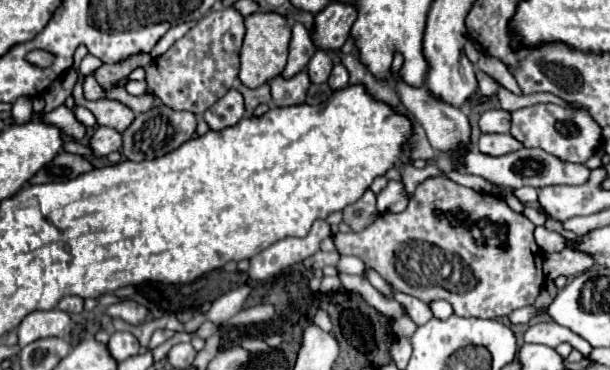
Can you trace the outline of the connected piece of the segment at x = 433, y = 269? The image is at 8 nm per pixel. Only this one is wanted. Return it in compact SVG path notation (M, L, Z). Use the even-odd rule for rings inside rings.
M428 177L416 187L408 207L402 213L380 215L360 233L336 233L334 243L342 255L360 257L368 267L374 267L394 289L402 293L414 295L424 303L434 299L468 303L468 313L460 317L496 319L510 315L514 309L534 305L544 285L544 273L536 265L540 249L532 231L534 223L530 223L524 215L514 213L504 199L456 185L444 177ZM436 211L442 213L438 215ZM458 213L464 215L462 221L466 223L452 223L452 217ZM482 219L504 227L504 247L492 241L478 245L476 237L470 235L472 223ZM416 243L426 245L426 259L418 259ZM458 269L464 271L460 279Z

